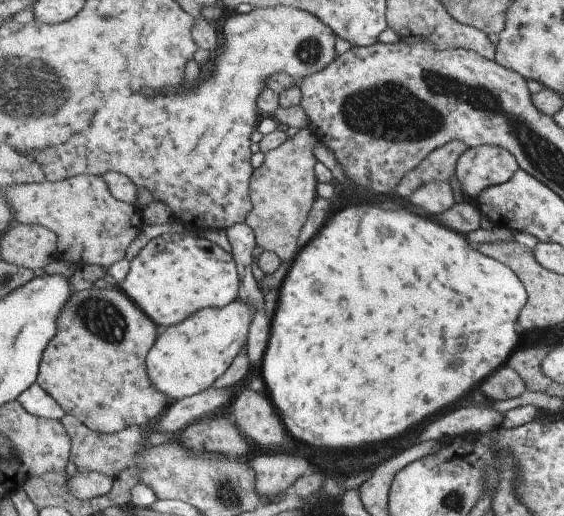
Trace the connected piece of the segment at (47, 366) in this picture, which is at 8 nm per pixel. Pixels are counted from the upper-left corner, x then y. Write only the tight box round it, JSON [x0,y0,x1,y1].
[37,287,171,434]

